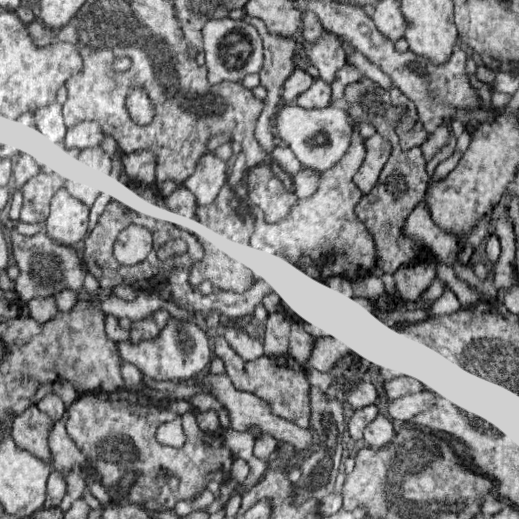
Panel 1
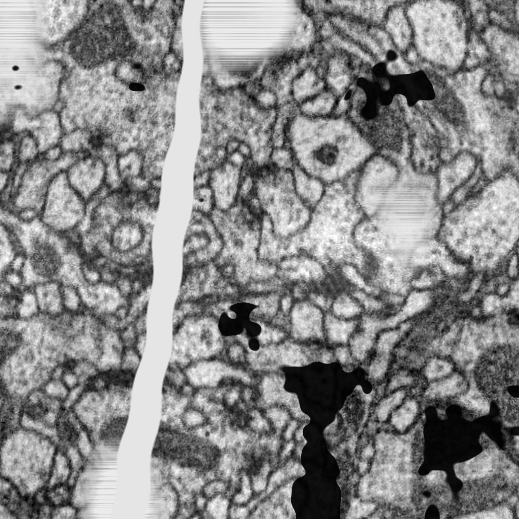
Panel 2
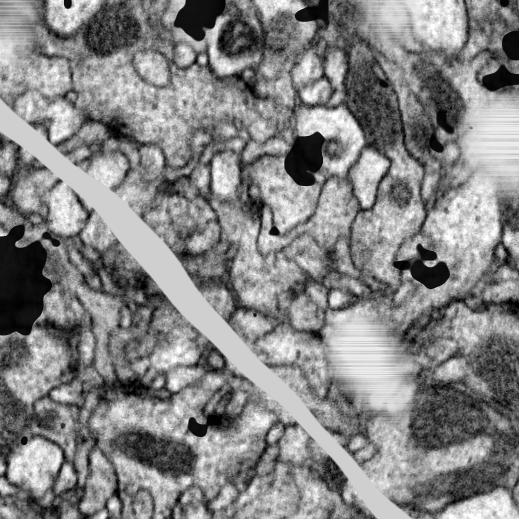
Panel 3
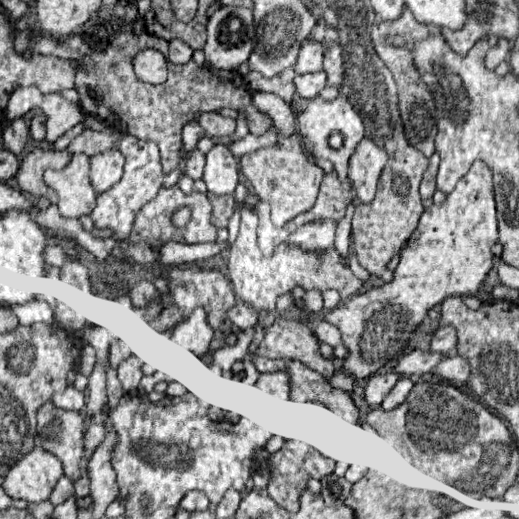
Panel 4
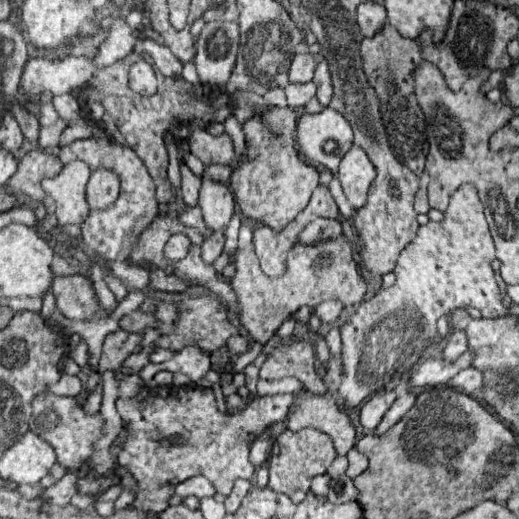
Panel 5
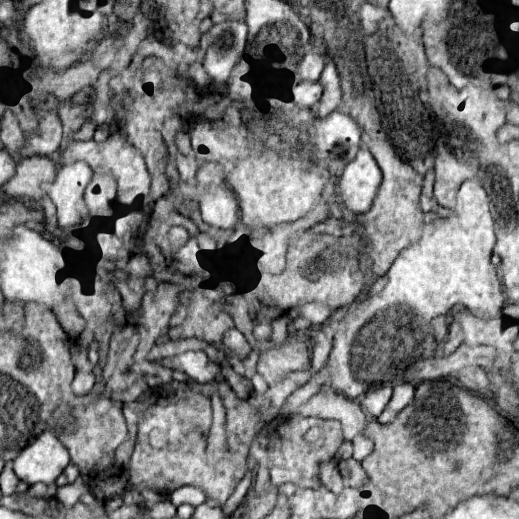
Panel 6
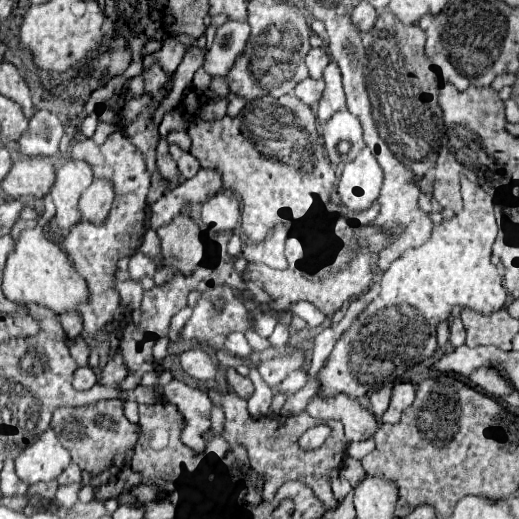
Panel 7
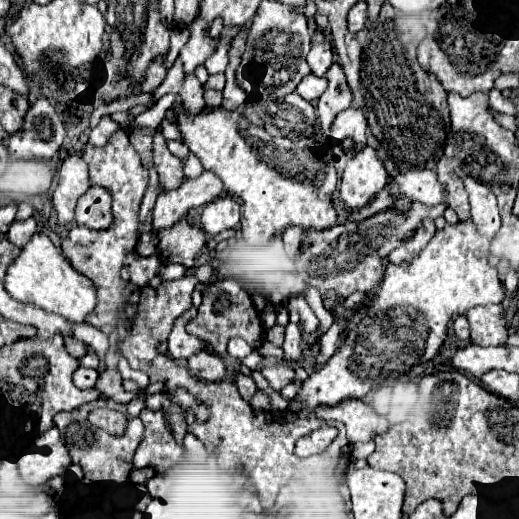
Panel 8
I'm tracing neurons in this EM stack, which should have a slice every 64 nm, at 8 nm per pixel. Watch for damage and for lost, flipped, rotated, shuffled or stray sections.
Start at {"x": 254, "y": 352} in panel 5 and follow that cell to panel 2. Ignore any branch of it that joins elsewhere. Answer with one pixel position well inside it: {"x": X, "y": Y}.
{"x": 118, "y": 409}

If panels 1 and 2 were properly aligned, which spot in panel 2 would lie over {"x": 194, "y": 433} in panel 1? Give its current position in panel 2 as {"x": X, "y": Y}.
{"x": 218, "y": 415}

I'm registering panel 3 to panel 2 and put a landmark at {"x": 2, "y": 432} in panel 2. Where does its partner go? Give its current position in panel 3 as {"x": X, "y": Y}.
{"x": 9, "y": 438}

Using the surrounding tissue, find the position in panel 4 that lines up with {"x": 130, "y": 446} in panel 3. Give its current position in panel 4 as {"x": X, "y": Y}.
{"x": 132, "y": 451}

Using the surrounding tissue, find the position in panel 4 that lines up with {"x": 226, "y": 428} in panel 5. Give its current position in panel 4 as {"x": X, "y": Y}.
{"x": 218, "y": 439}

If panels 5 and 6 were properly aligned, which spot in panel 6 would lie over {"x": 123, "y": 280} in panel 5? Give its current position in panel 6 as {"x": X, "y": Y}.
{"x": 127, "y": 274}

